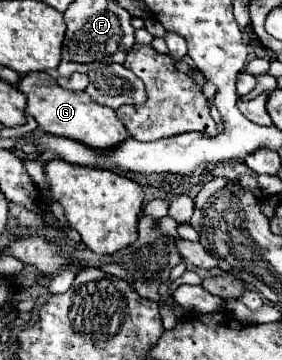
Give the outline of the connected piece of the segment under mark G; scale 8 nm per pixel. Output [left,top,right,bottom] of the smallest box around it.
[17,73,129,151]

